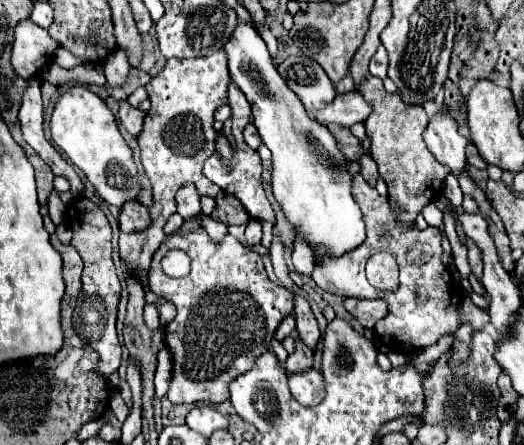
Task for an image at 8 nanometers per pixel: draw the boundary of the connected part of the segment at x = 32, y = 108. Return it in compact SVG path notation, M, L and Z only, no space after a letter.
M38 78L26 80L26 90L24 90L18 120L22 126L24 140L38 152L38 156L52 168L52 172L56 176L66 176L70 180L72 196L80 198L84 184L80 182L74 168L70 164L66 164L60 158L60 154L50 146L50 142L44 138L44 132L42 132L42 96L40 96L40 80Z

